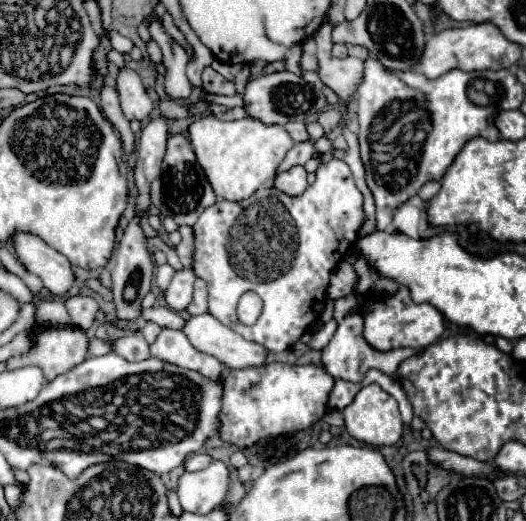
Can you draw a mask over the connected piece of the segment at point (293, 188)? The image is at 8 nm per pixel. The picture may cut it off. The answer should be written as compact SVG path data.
M292 167L290 171L284 171L276 177L274 187L290 197L298 197L306 191L308 183L306 183L306 171L304 167Z

